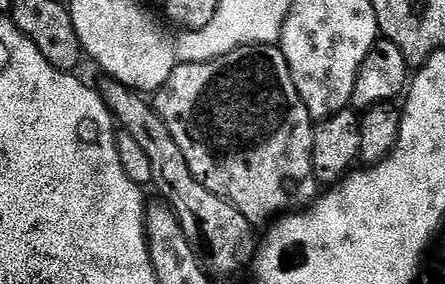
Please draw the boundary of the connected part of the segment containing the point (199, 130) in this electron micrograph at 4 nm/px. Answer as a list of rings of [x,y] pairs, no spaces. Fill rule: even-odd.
[[[245,45],[242,49],[231,51],[214,61],[204,61],[194,65],[179,63],[175,67],[171,79],[167,79],[165,86],[157,90],[151,104],[163,119],[163,123],[167,123],[167,131],[171,131],[171,139],[175,139],[175,143],[179,143],[179,151],[183,151],[183,159],[187,159],[187,167],[191,167],[191,175],[195,175],[195,179],[199,179],[199,183],[203,183],[203,187],[207,187],[207,191],[215,191],[215,195],[227,199],[227,203],[234,205],[254,227],[260,226],[260,221],[269,223],[286,213],[300,211],[312,205],[318,196],[319,182],[313,170],[315,122],[310,117],[307,107],[291,79],[287,59],[281,54],[277,45]]]

